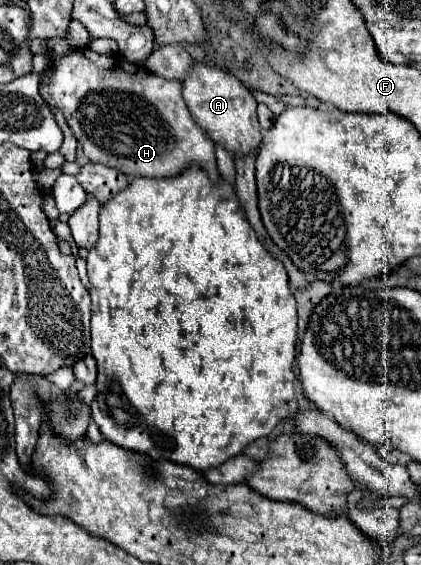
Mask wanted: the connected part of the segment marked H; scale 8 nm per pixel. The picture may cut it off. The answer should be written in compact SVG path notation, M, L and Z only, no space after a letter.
M85 47L53 59L47 67L45 81L41 83L39 93L51 109L59 109L63 113L77 143L93 163L109 165L125 175L171 177L183 171L187 163L197 161L197 165L203 167L211 179L219 179L213 155L215 143L191 117L191 111L181 97L179 81L157 77L145 67L127 63L119 55L99 55L93 49Z

